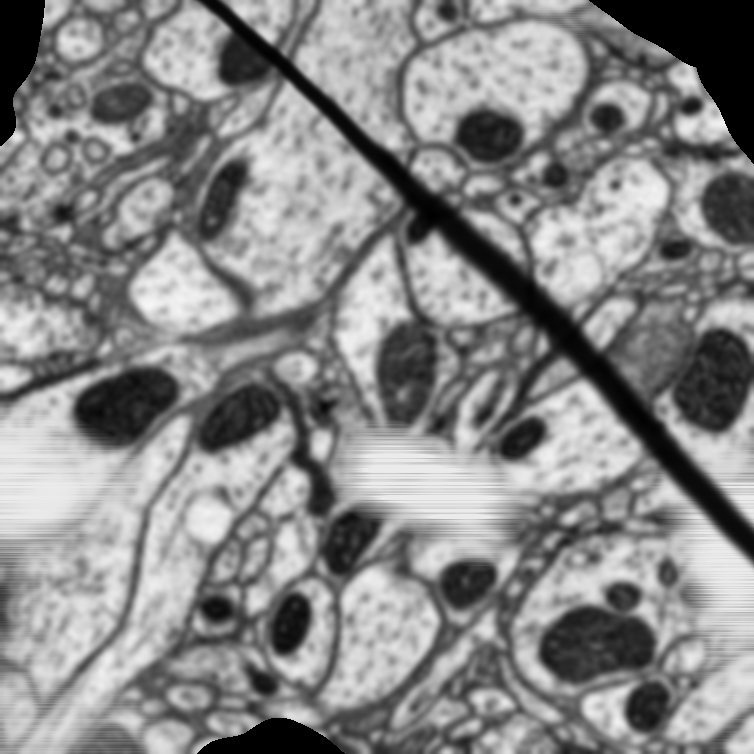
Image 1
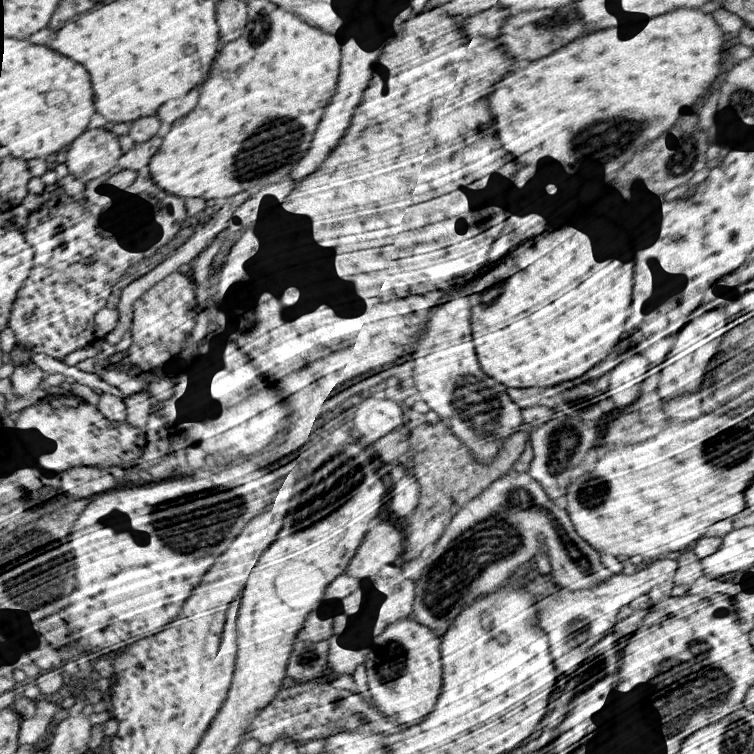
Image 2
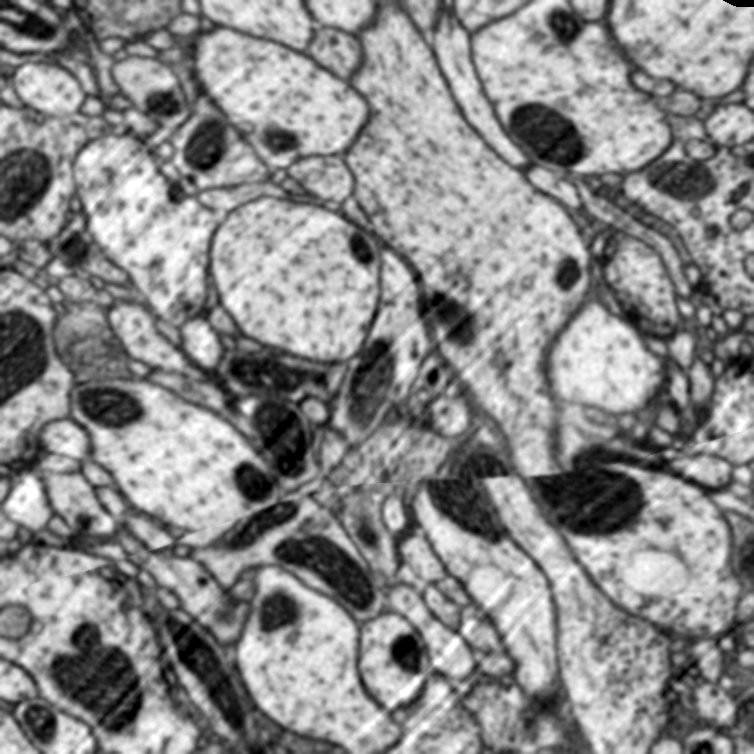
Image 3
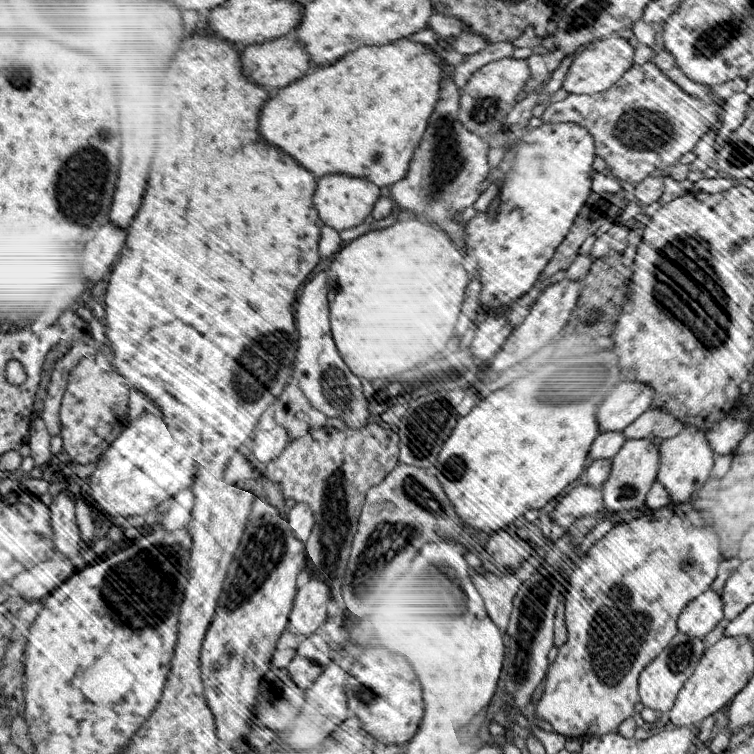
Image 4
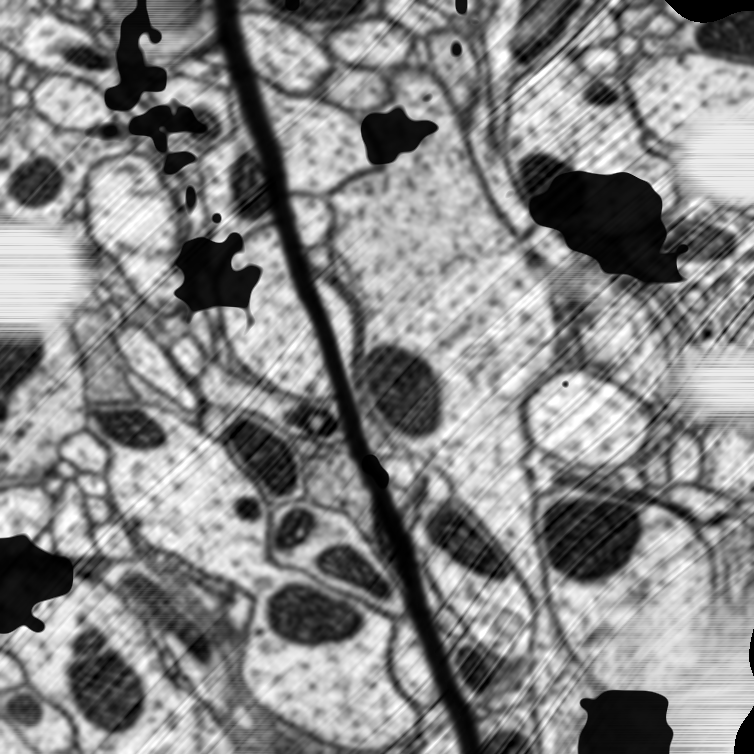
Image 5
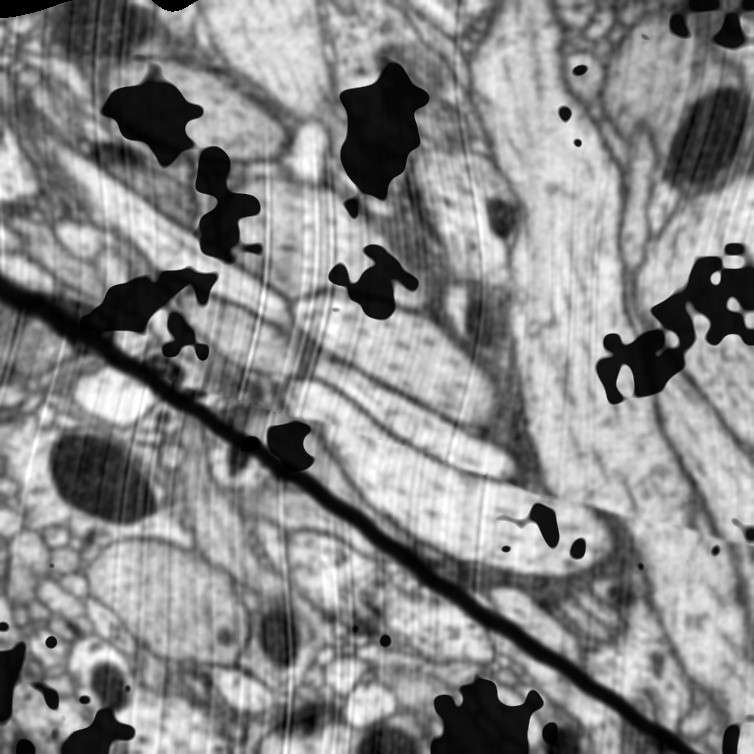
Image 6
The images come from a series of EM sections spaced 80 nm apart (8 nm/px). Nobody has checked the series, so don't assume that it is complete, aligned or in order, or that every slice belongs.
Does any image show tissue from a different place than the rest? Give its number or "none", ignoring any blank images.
6

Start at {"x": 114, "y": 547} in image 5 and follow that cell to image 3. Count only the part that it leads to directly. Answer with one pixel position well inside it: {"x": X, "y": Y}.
{"x": 199, "y": 594}

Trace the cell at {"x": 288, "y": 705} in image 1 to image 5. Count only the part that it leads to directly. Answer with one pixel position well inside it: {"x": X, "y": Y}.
{"x": 315, "y": 654}

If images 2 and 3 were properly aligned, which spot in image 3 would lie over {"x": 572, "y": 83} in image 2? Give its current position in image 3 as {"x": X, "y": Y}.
{"x": 305, "y": 94}

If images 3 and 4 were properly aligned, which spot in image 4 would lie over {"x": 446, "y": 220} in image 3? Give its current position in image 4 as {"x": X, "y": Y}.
{"x": 239, "y": 255}

